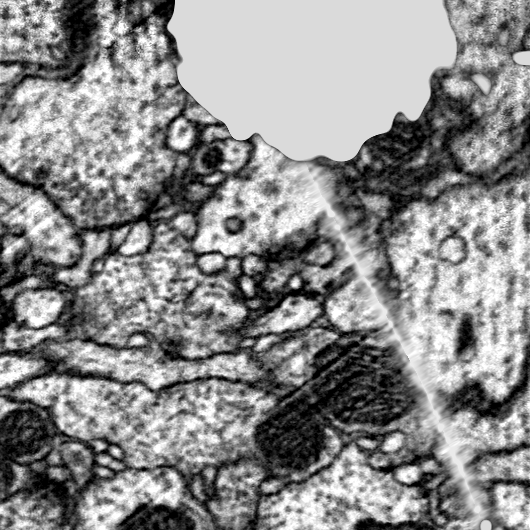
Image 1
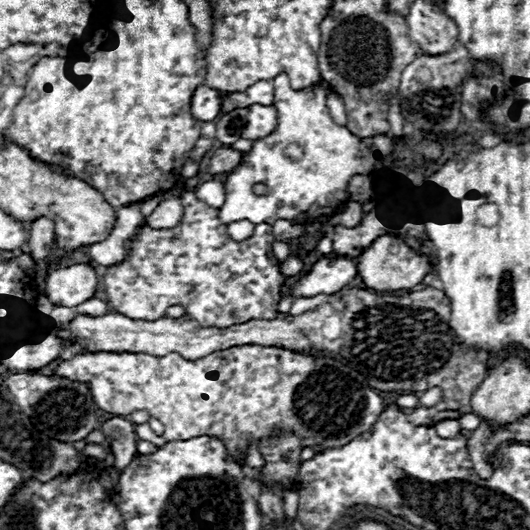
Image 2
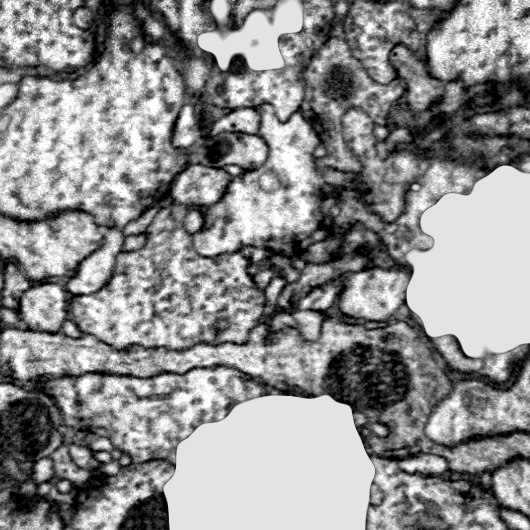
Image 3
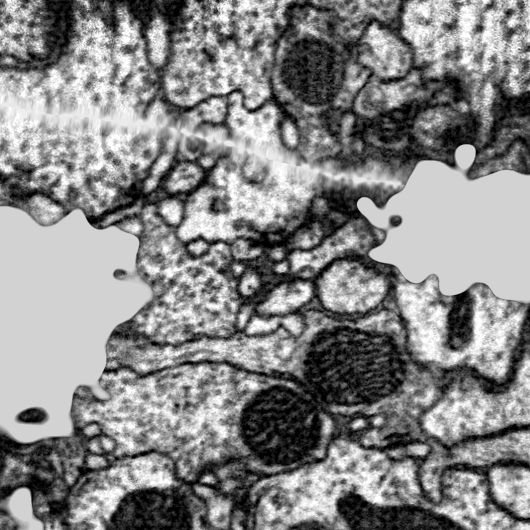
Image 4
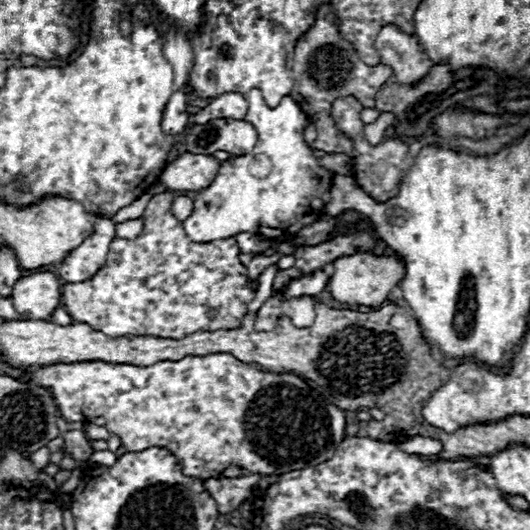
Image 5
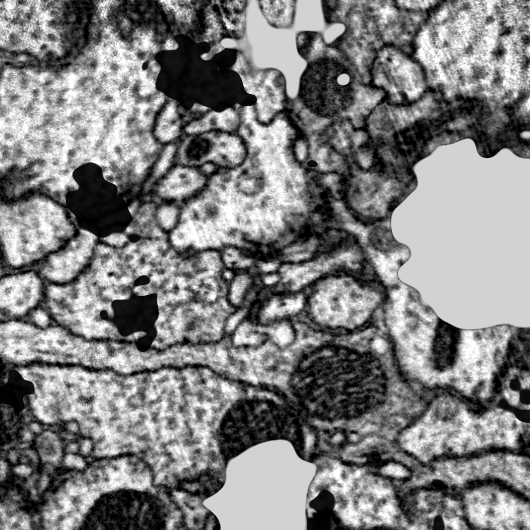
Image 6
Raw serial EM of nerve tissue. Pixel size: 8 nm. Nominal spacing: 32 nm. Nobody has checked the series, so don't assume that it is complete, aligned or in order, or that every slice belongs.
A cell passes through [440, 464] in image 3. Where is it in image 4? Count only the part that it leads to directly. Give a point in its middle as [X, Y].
[417, 450]

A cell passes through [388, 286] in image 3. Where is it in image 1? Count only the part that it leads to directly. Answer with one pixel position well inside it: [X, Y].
[358, 305]

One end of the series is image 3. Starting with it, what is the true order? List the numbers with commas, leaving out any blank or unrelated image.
3, 5, 6, 4, 2, 1

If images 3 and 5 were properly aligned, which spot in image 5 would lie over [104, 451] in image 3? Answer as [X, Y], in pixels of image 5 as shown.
[102, 440]

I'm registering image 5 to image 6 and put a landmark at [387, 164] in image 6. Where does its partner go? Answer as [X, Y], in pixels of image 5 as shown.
[395, 140]

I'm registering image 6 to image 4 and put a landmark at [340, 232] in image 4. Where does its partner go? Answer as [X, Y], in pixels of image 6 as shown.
[331, 248]

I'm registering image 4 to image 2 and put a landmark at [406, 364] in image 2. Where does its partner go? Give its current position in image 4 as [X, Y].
[358, 388]

